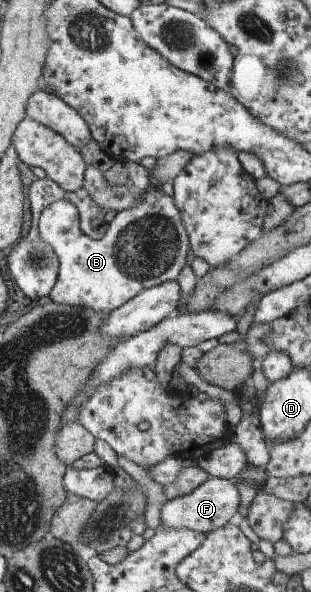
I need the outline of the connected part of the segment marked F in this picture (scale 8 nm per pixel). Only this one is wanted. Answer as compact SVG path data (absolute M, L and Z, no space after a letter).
M210 477L189 494L164 502L160 510L161 525L175 530L186 528L205 535L217 530L226 525L230 518L239 511L241 499L238 484L237 480Z

